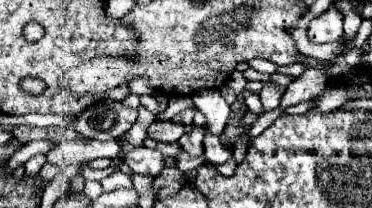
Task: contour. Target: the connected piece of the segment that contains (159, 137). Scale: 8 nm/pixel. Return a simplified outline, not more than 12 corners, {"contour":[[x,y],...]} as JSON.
{"contour":[[153,122],[147,136],[157,142],[177,142],[189,126]]}

